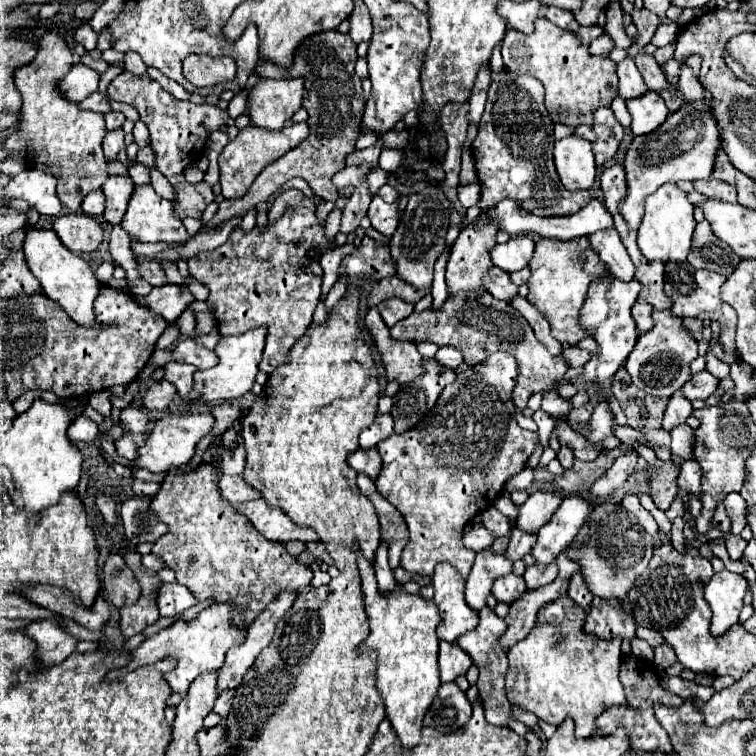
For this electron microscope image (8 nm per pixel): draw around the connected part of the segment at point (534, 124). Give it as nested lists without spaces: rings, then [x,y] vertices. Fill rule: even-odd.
[[[509,72],[497,74],[493,84],[489,86],[489,98],[479,124],[479,134],[471,146],[481,184],[479,208],[491,208],[495,202],[501,202],[503,198],[513,198],[523,210],[535,216],[571,216],[579,212],[585,204],[589,204],[591,194],[587,190],[569,192],[563,188],[553,164],[553,144],[553,120],[549,118],[543,104],[543,84],[531,76],[515,76]]]

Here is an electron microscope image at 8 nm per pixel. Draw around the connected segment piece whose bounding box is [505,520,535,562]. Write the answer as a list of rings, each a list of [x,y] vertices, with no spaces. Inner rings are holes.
[[[509,520],[511,526],[511,540],[509,540],[509,546],[505,550],[505,556],[515,562],[515,560],[521,560],[525,554],[531,552],[531,548],[535,546],[535,534],[527,534],[527,532],[521,532],[517,528],[516,524]]]

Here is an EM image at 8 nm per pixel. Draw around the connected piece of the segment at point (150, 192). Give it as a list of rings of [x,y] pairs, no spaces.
[[[137,186],[123,216],[123,228],[142,243],[178,243],[193,236],[171,212],[171,202],[161,198],[151,186]]]

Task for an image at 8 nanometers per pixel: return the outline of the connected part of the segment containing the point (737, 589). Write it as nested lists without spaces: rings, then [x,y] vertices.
[[[727,570],[715,574],[705,586],[705,600],[713,612],[711,634],[715,638],[723,636],[729,626],[739,622],[739,610],[743,608],[745,592],[747,580],[741,574],[731,574]]]

